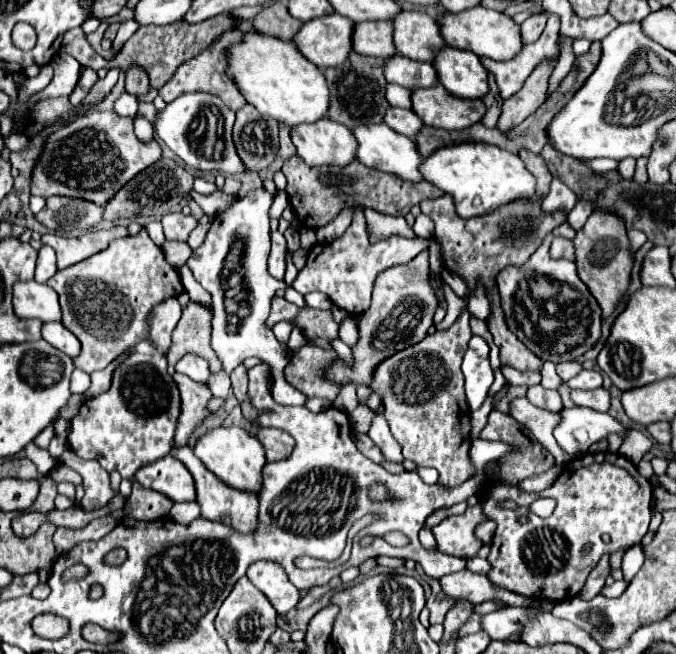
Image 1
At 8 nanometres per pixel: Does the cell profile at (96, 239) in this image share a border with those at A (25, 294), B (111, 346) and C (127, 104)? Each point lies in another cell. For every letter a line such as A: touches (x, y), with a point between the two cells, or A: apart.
A: apart
B: touches (93, 254)
C: apart

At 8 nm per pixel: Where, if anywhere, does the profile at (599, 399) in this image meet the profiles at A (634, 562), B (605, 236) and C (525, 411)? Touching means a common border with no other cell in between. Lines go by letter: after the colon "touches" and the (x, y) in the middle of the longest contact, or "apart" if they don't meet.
A: apart
B: apart
C: apart

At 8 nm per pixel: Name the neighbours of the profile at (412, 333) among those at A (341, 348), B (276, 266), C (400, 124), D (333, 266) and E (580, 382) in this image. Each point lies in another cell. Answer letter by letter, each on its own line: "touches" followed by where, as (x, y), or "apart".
A: touches (353, 358)
B: apart
C: apart
D: touches (383, 270)
E: apart

